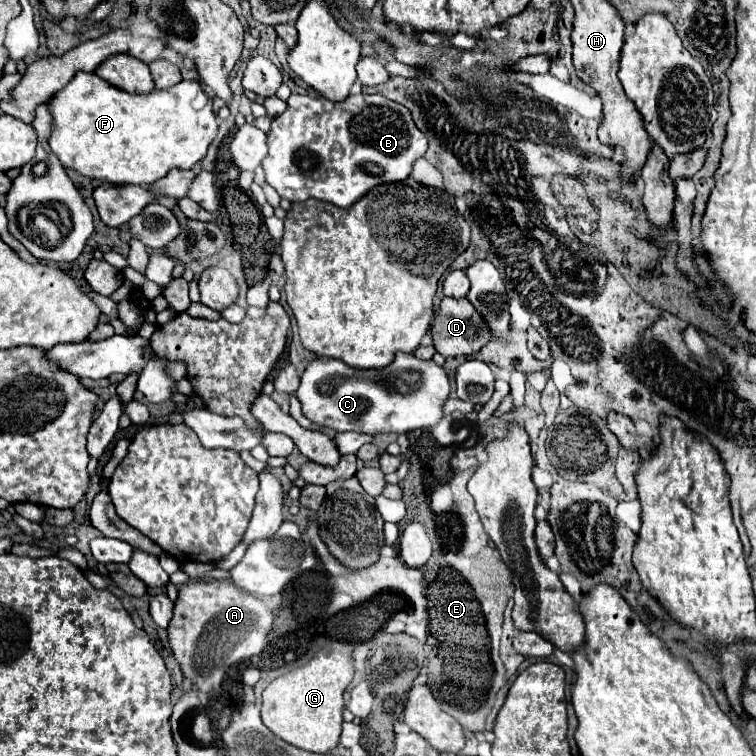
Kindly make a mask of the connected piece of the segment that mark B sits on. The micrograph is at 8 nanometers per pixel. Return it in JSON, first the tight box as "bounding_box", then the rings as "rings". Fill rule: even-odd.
{"bounding_box":[262,93,428,209],"rings":[[[292,93],[288,97],[288,109],[272,119],[268,147],[270,151],[262,161],[262,167],[266,173],[266,183],[272,185],[280,197],[292,203],[318,199],[348,209],[376,185],[406,181],[414,161],[426,153],[428,141],[426,135],[414,125],[412,115],[404,105],[378,93],[356,93],[344,101],[326,101],[324,97]]]}

